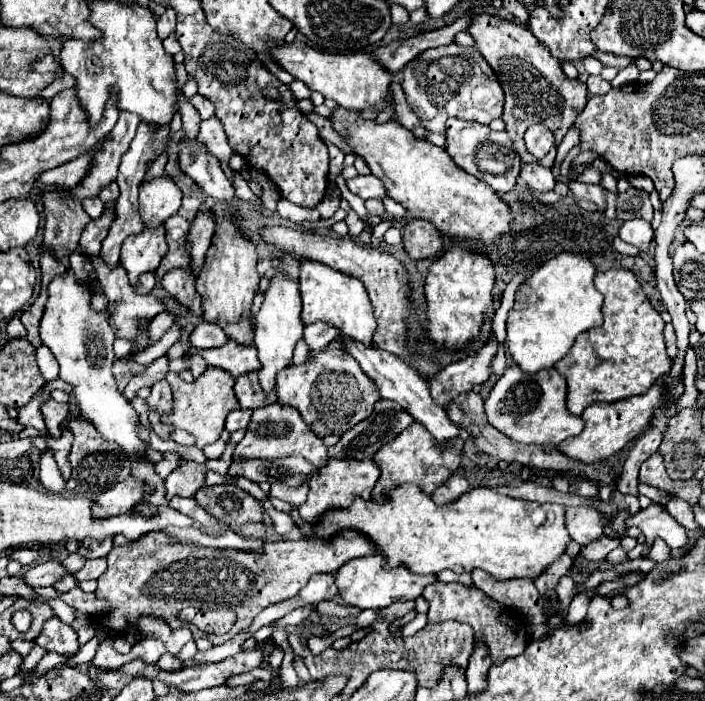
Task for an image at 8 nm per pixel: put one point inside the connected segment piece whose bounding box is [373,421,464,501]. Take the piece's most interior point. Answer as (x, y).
(415, 456)

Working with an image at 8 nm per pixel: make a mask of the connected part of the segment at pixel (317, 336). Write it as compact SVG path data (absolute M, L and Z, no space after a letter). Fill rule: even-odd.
M319 321L319 323L313 323L313 325L305 325L303 339L305 339L305 343L311 351L317 351L317 349L327 347L333 339L337 339L337 333L339 333L337 327Z

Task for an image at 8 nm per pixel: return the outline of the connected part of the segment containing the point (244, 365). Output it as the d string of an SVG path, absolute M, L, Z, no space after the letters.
M229 341L223 347L217 349L199 349L195 351L203 355L209 367L219 367L231 373L233 377L257 371L261 367L261 361L257 359L255 345L237 345L235 341Z

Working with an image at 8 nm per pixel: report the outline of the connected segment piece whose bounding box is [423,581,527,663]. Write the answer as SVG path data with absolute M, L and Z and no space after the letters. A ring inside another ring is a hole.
M437 581L425 587L423 597L429 601L429 623L443 623L447 619L453 619L471 625L475 629L475 641L485 639L485 643L489 645L493 663L501 663L525 651L527 647L525 625L521 627L521 621L517 621L515 617L515 627L513 627L513 615L507 613L507 607L485 597L485 593L481 593L477 587L463 587L459 583Z

